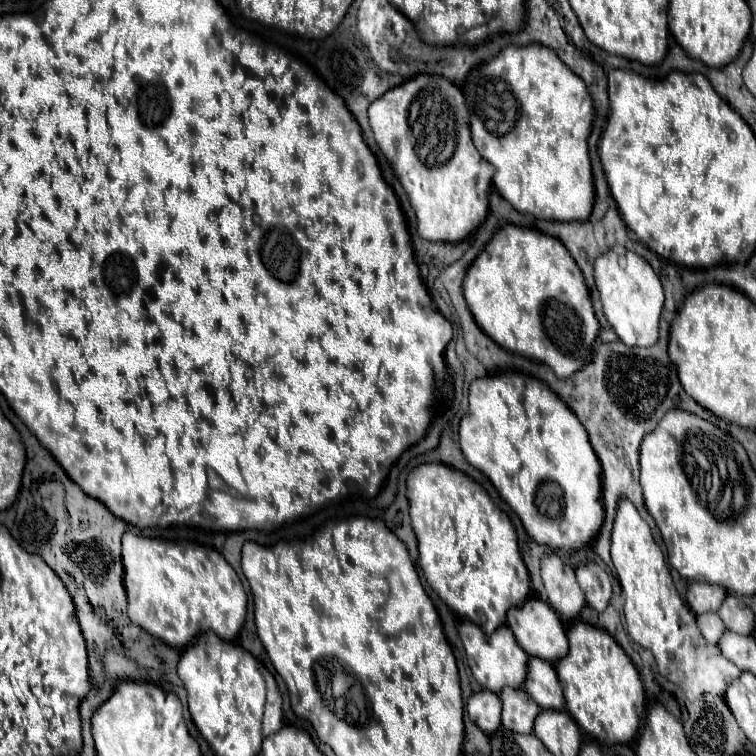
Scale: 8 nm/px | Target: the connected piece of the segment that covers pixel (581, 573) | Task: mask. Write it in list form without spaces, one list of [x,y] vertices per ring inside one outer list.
[[[587,563],[581,565],[577,571],[577,583],[583,587],[585,597],[587,597],[587,605],[597,609],[597,611],[605,611],[609,597],[611,597],[611,581],[609,575],[595,563]]]

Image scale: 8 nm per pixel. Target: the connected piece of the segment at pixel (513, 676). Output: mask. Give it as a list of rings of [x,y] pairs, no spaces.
[[[463,619],[459,623],[459,635],[461,635],[461,641],[467,651],[467,663],[471,667],[471,673],[483,689],[489,689],[493,693],[501,693],[503,687],[513,687],[513,689],[523,687],[523,681],[527,679],[529,657],[527,657],[527,653],[523,653],[519,643],[515,641],[511,629],[507,629],[507,625],[499,627],[495,633],[487,635],[475,623]]]

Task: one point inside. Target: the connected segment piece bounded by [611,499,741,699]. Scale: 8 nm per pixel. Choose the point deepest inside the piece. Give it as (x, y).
(657, 619)

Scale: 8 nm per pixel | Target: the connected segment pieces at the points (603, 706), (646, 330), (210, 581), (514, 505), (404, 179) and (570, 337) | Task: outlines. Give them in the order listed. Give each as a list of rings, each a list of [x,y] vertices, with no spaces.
[[[575,621],[567,633],[569,653],[555,663],[559,683],[567,701],[567,711],[577,725],[599,743],[619,745],[637,737],[645,719],[645,691],[639,673],[625,651],[611,635],[599,627]]]
[[[613,247],[595,261],[595,283],[603,301],[605,317],[619,339],[629,347],[651,347],[659,339],[659,319],[663,309],[663,287],[651,265],[633,251]]]
[[[127,531],[123,535],[123,565],[131,621],[171,647],[183,649],[191,645],[191,641],[195,641],[199,633],[207,631],[221,637],[221,641],[233,641],[245,623],[247,595],[243,591],[243,585],[233,567],[223,559],[223,555],[211,547],[189,541],[149,539]]]
[[[495,373],[489,377],[481,377],[475,379],[469,387],[469,413],[461,419],[461,427],[459,427],[459,441],[461,441],[461,449],[465,459],[477,467],[481,473],[485,473],[491,483],[497,487],[499,495],[511,505],[511,509],[519,515],[527,535],[541,543],[547,545],[551,549],[561,549],[565,553],[573,553],[577,549],[581,549],[583,545],[587,545],[589,541],[593,541],[599,533],[599,525],[603,523],[603,503],[601,503],[601,465],[599,459],[595,457],[595,451],[591,449],[591,443],[587,439],[587,431],[583,429],[581,421],[575,417],[575,413],[571,413],[571,409],[567,409],[567,405],[539,379],[529,377],[529,375],[521,375],[521,373]]]
[[[417,75],[375,99],[369,107],[369,119],[379,149],[393,163],[399,181],[409,195],[417,215],[419,235],[429,241],[461,243],[475,233],[489,213],[489,187],[495,171],[493,165],[479,155],[471,141],[471,119],[463,91],[445,77]]]
[[[501,227],[469,267],[463,291],[477,325],[503,349],[549,365],[557,377],[569,377],[591,361],[591,349],[599,337],[601,323],[595,317],[583,273],[559,239],[537,229]]]

